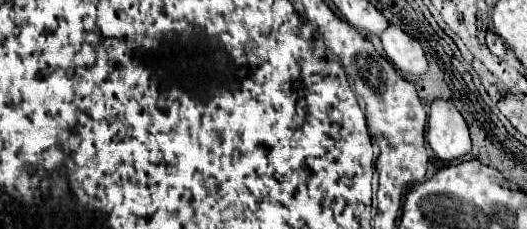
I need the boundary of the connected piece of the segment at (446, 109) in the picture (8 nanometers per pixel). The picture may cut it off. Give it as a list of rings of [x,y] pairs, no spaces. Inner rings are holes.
[[[439,98],[431,102],[427,142],[441,160],[455,160],[471,150],[469,128],[451,102]]]

